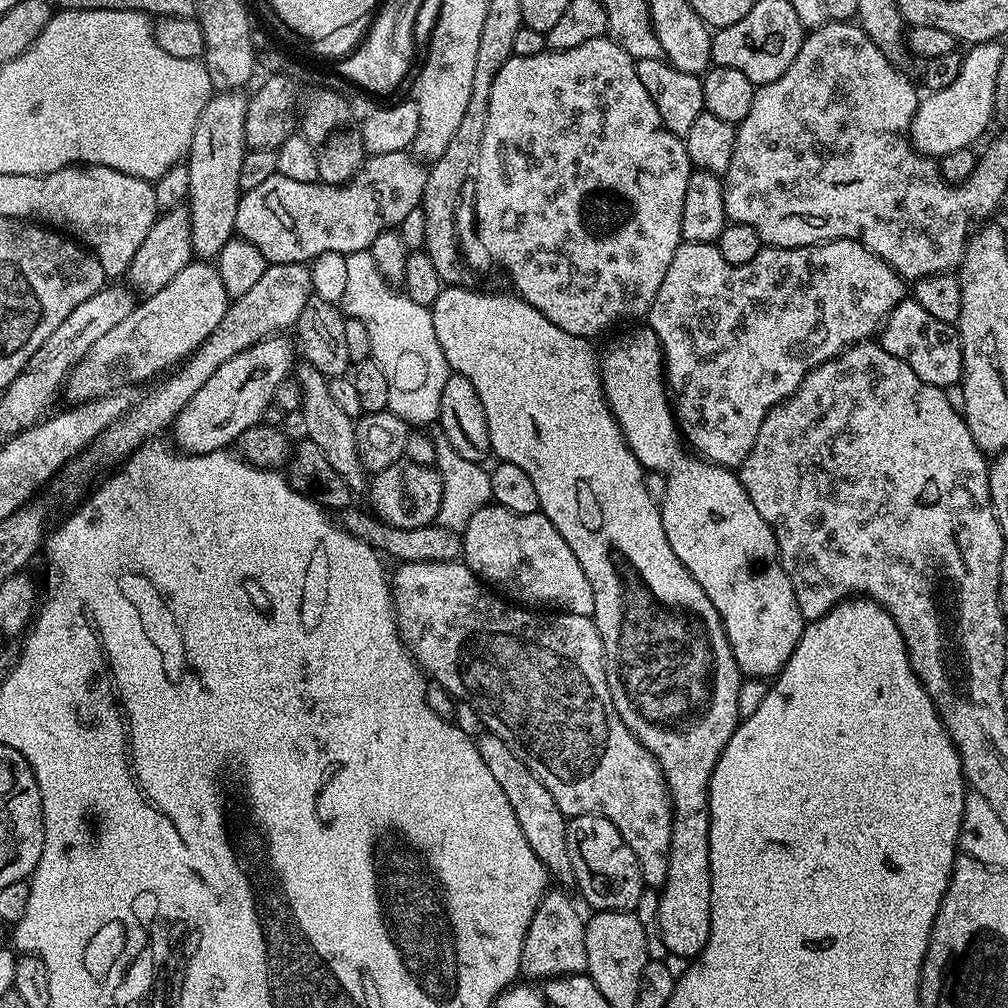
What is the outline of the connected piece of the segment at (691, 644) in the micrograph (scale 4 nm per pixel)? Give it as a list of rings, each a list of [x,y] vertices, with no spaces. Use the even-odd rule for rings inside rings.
[[[451,286],[441,287],[438,298],[430,306],[432,321],[434,322],[434,334],[438,338],[438,346],[442,346],[442,354],[446,354],[446,362],[449,369],[455,375],[470,378],[474,390],[478,390],[478,398],[482,398],[482,410],[486,410],[486,426],[490,430],[490,442],[492,443],[491,455],[497,456],[497,461],[513,464],[530,474],[530,482],[534,482],[534,490],[538,490],[538,502],[540,513],[566,538],[566,546],[574,550],[574,559],[582,566],[582,575],[590,582],[594,590],[594,610],[596,615],[596,629],[602,638],[604,647],[604,661],[606,662],[606,682],[610,686],[610,698],[614,698],[614,710],[622,718],[622,722],[650,750],[653,758],[660,763],[660,769],[664,771],[664,780],[668,783],[668,794],[672,798],[672,837],[670,838],[670,858],[664,887],[659,889],[660,901],[656,904],[656,924],[660,927],[660,940],[676,956],[688,956],[695,958],[706,946],[710,934],[710,886],[712,875],[710,874],[710,806],[708,805],[708,787],[714,766],[722,754],[722,750],[730,742],[730,738],[736,733],[736,726],[742,717],[738,710],[738,696],[742,683],[742,673],[738,662],[732,653],[732,647],[728,641],[728,635],[724,629],[722,618],[706,596],[706,590],[698,586],[678,562],[678,554],[670,550],[670,542],[666,542],[666,530],[662,526],[660,517],[660,505],[650,498],[650,494],[644,485],[644,473],[646,469],[640,465],[638,458],[630,450],[630,446],[624,440],[622,430],[618,422],[612,416],[608,408],[608,399],[604,397],[604,387],[600,381],[600,365],[598,363],[597,349],[592,349],[587,339],[583,336],[566,334],[558,326],[554,326],[541,314],[537,308],[530,306],[521,300],[519,295],[507,296],[504,292],[471,292],[471,287],[454,288]]]

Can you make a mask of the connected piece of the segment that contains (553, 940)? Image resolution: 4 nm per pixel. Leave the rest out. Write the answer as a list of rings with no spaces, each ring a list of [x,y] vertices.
[[[549,890],[540,897],[538,910],[524,932],[524,945],[520,959],[520,976],[532,982],[547,982],[565,974],[587,973],[585,917],[572,905],[567,891]]]

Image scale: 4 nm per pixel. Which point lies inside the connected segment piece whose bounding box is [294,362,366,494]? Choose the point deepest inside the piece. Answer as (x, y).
(325, 424)

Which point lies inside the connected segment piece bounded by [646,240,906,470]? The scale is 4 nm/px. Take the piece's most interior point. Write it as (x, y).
(737, 340)

